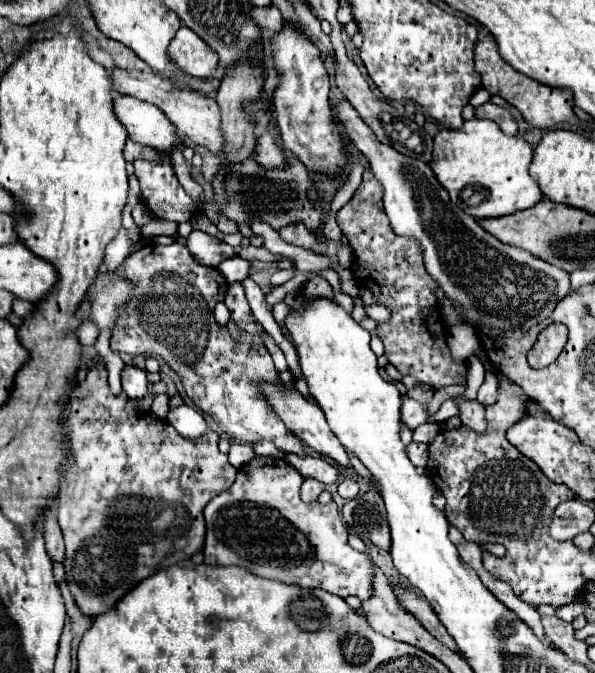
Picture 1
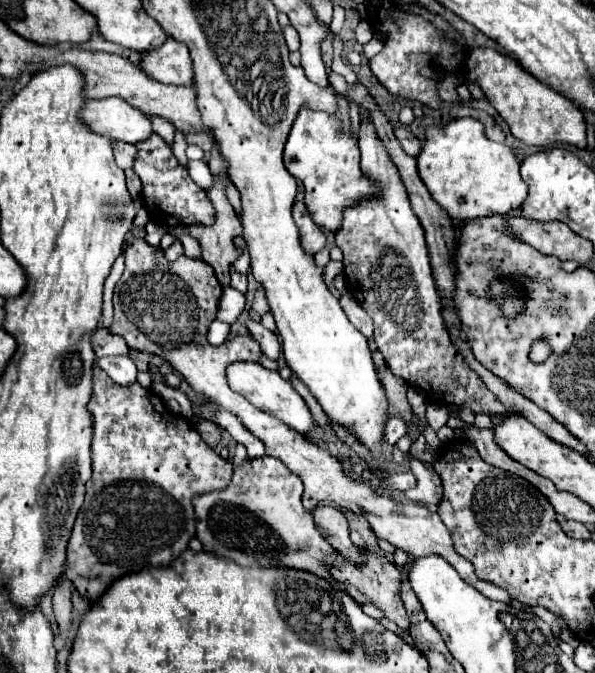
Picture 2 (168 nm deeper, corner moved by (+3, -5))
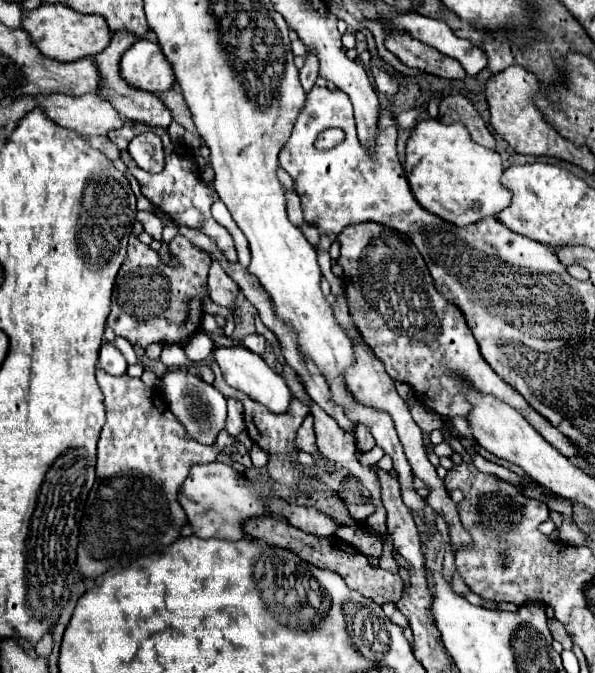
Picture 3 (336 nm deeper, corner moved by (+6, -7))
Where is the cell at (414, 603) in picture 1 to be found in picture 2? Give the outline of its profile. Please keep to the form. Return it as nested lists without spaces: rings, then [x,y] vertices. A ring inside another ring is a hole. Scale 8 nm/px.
[[[368,552],[366,554],[366,566],[354,566],[354,562],[350,562],[348,558],[342,558],[342,554],[336,554],[336,558],[332,558],[330,562],[326,562],[326,566],[330,566],[330,576],[336,582],[342,582],[344,590],[360,604],[374,604],[380,610],[384,610],[386,618],[390,618],[392,622],[396,622],[400,628],[408,628],[408,614],[404,610],[404,604],[400,600],[400,570],[384,556]]]

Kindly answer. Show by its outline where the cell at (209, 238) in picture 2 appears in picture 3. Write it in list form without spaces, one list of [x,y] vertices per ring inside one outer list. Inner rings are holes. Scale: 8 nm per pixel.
[[[213,258],[211,270],[209,270],[209,296],[211,296],[211,300],[219,306],[227,306],[233,310],[237,292],[239,292],[239,286],[231,280],[231,276],[227,276],[227,272],[219,264],[219,260]]]

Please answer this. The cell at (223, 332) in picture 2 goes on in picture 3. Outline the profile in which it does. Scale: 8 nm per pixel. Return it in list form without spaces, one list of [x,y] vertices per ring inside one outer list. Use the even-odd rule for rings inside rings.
[[[197,332],[197,334],[191,338],[191,342],[187,342],[185,354],[189,356],[189,360],[201,364],[201,362],[205,362],[205,360],[211,356],[213,348],[215,348],[213,338],[211,338],[207,332]]]

